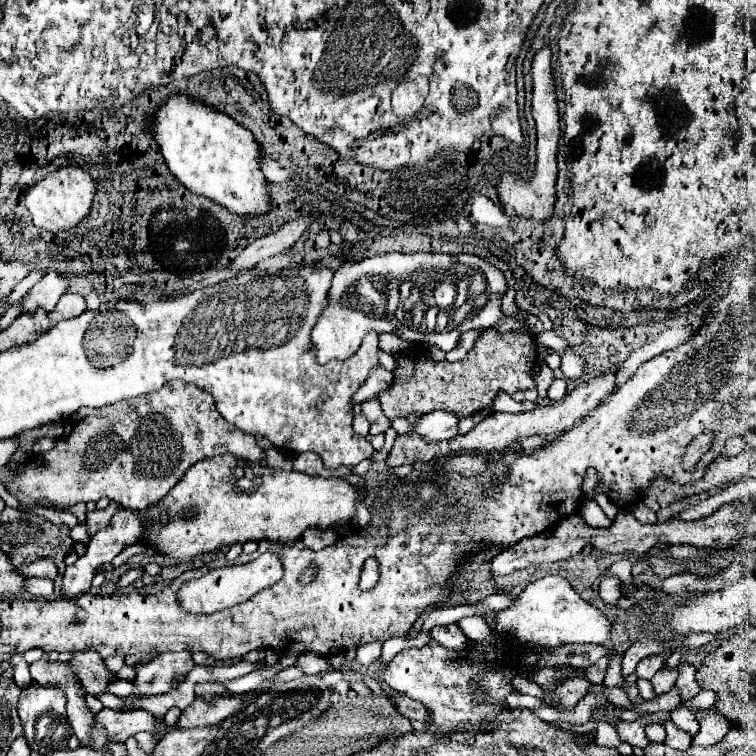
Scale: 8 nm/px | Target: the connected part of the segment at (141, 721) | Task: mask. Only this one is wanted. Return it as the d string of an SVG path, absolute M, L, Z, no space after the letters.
M104 708L94 718L96 718L96 726L106 728L110 742L126 742L130 736L134 736L142 730L146 730L146 732L158 732L160 730L154 716L146 710L114 712L114 710Z

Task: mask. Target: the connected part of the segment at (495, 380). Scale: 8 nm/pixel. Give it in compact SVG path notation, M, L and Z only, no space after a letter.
M484 330L474 342L472 350L460 362L436 362L422 346L412 346L408 350L390 352L396 360L394 380L390 388L378 394L384 414L394 418L406 418L410 414L428 414L434 410L454 412L458 418L466 418L478 410L492 404L500 390L514 394L516 390L536 388L534 384L534 362L538 358L536 340L532 334L508 332L500 334L496 330Z

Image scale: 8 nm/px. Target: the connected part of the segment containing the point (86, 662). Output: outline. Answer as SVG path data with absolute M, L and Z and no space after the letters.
M96 651L76 652L68 658L68 664L88 694L106 692L108 684L116 680Z

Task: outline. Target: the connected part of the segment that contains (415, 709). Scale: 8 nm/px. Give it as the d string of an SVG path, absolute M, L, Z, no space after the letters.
M392 694L392 698L394 698L394 702L396 702L396 710L398 710L402 716L406 716L406 718L410 718L410 720L416 720L416 722L422 722L422 724L428 722L428 710L424 710L424 706L422 706L420 702L410 700L410 698L404 696L404 694Z

